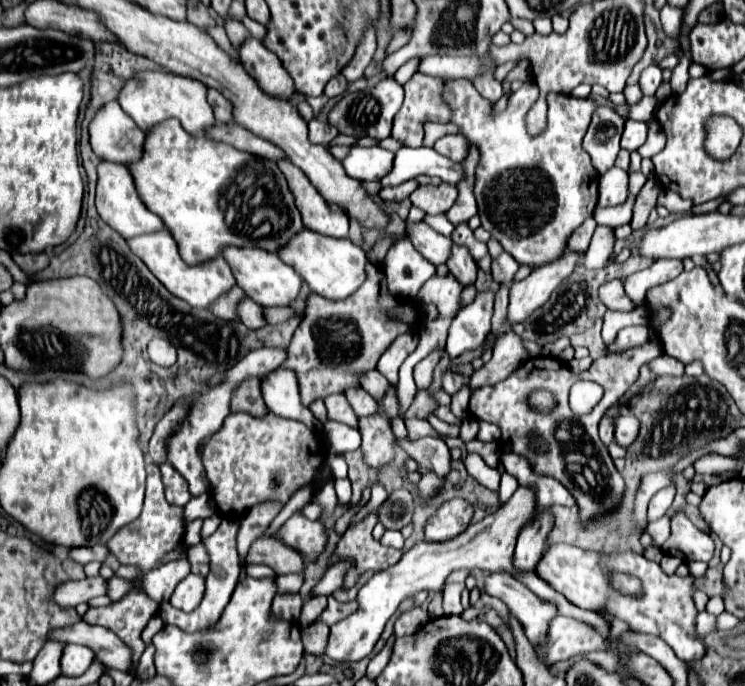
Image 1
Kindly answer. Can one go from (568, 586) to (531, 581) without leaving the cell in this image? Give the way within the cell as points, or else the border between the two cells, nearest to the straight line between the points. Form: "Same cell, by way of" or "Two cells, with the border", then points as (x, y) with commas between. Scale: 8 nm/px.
Two cells, with the border (534, 572), (550, 587), (553, 587), (554, 591), (561, 593), (570, 603), (582, 609), (599, 613)

